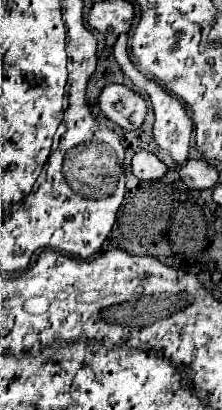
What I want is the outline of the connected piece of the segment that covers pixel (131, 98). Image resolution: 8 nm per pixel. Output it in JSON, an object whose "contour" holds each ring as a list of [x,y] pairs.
{"contour":[[[115,83],[103,87],[99,95],[99,109],[107,119],[117,123],[125,131],[137,129],[147,113],[145,99],[139,93]]]}

